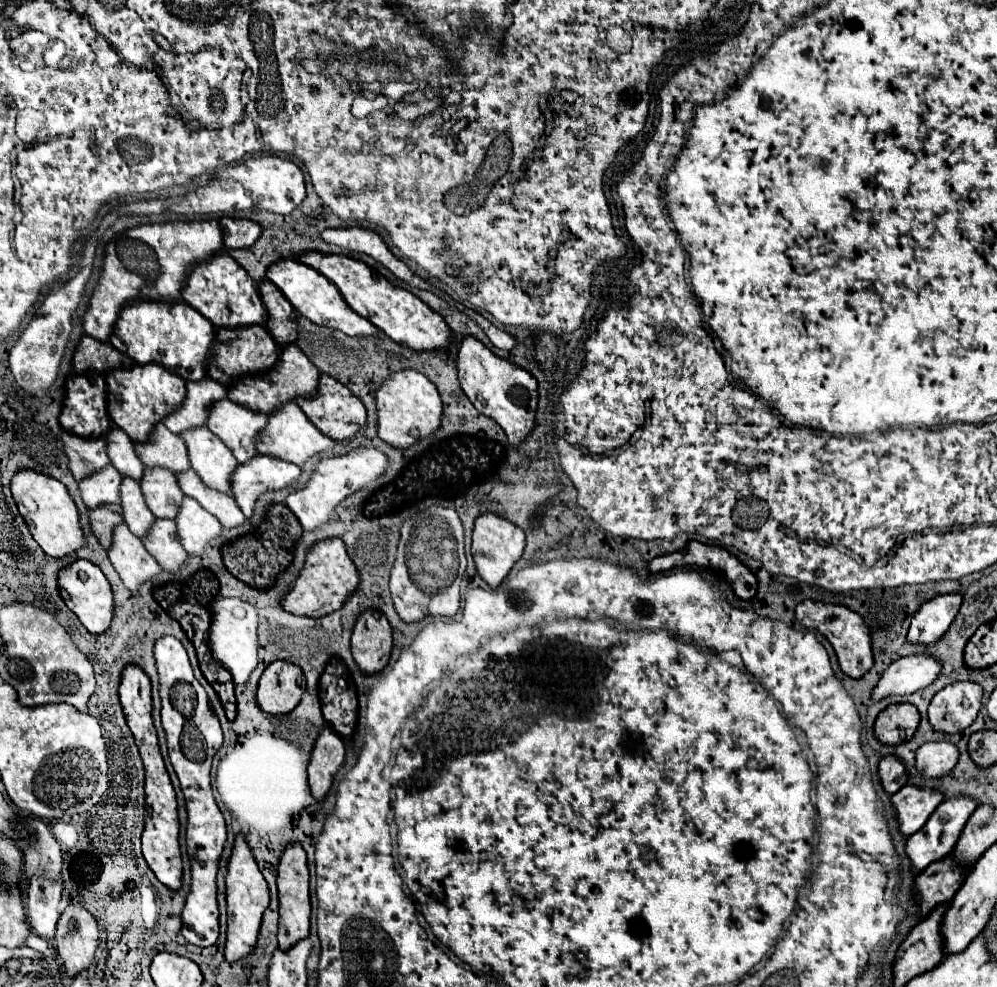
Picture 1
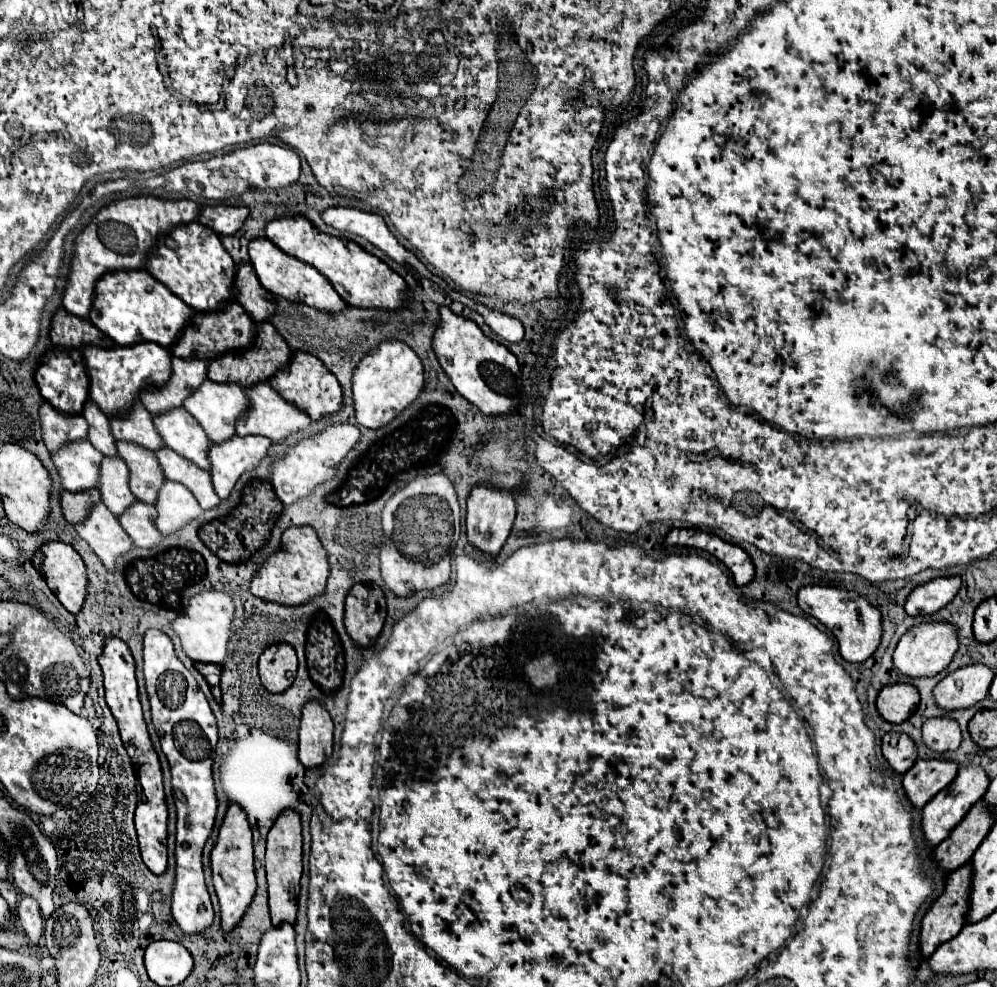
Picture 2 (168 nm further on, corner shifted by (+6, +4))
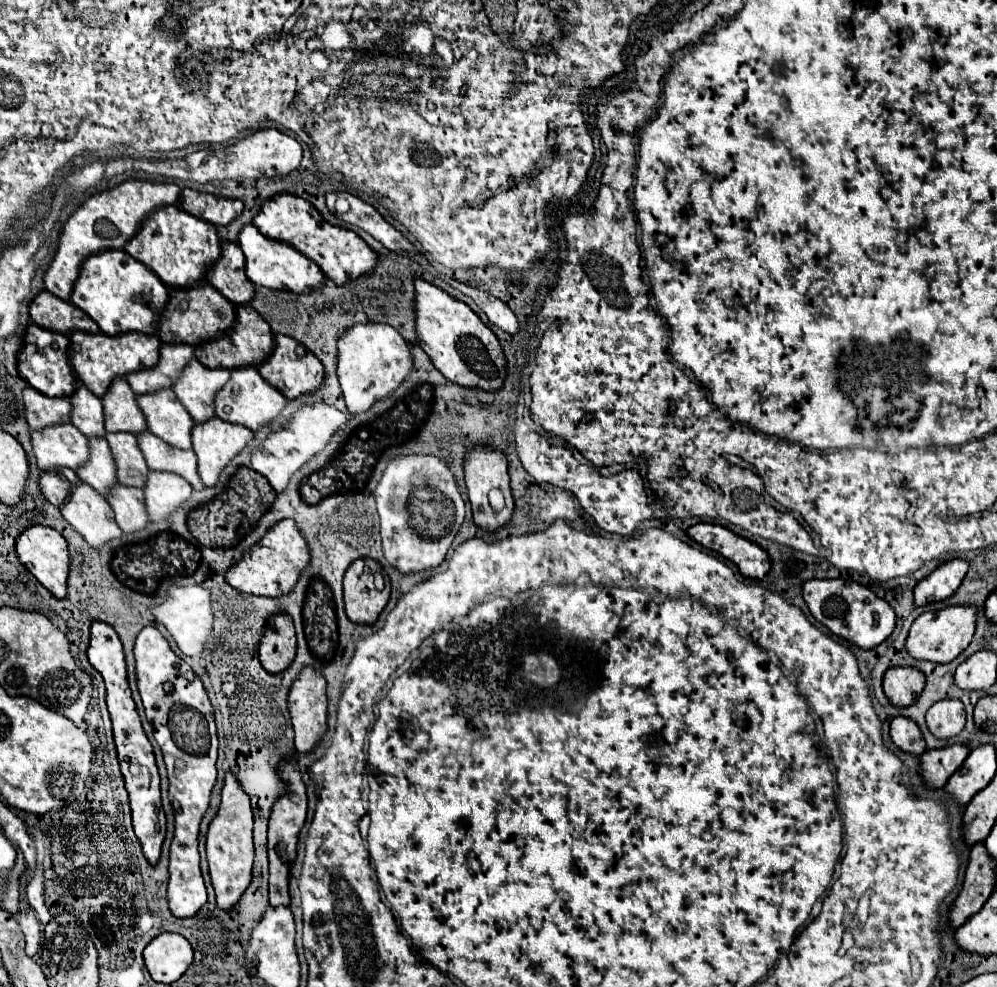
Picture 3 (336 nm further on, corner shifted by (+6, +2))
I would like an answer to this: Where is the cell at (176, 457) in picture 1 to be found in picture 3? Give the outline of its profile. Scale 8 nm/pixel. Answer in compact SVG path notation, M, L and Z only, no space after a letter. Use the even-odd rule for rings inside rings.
M116 380L102 400L104 428L106 432L130 432L138 434L146 428L144 414L136 404L136 396L126 380Z

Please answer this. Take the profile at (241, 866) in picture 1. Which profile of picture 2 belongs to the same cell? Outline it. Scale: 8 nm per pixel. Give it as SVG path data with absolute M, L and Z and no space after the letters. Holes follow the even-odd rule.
M230 804L218 842L212 850L212 874L214 874L214 888L220 900L222 910L222 930L232 932L236 924L246 914L248 906L252 904L252 898L256 896L256 876L254 876L254 858L252 858L252 830L246 820L246 814L240 810L240 806Z

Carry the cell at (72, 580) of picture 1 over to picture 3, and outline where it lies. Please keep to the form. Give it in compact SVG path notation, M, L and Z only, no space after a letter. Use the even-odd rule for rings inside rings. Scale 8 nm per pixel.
M34 524L32 528L26 528L20 538L16 538L16 556L18 560L36 576L36 580L50 590L56 598L66 596L66 580L68 580L68 544L60 532L56 532L50 526Z

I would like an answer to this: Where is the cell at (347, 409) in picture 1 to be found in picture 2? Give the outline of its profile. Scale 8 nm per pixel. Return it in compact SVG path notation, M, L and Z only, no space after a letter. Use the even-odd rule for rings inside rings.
M294 352L290 366L286 366L284 370L280 370L270 384L274 386L276 392L282 394L282 398L286 398L290 404L294 404L296 408L300 408L302 412L306 412L312 420L320 420L324 416L336 414L344 408L344 398L342 398L342 386L336 380L336 376L332 372L328 372L328 368L312 354L304 354L304 352Z

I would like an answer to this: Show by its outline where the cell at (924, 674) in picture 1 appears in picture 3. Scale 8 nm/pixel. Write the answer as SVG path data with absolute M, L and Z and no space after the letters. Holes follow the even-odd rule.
M962 604L962 606L948 606L938 612L922 612L908 634L906 648L908 652L918 658L918 660L930 660L938 664L946 664L954 660L960 652L964 652L974 636L976 630L976 614L978 608L972 604Z

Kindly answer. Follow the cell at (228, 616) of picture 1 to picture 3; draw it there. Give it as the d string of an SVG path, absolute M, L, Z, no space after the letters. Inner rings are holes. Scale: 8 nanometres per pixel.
M170 586L168 596L162 604L150 608L156 620L160 620L166 630L176 640L176 646L186 656L200 656L210 634L212 634L212 604L210 604L210 592L200 586Z

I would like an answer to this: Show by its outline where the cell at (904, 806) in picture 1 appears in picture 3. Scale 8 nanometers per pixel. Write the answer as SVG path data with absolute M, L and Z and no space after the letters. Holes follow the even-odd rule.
M952 744L938 750L926 750L920 756L922 776L928 788L942 788L948 778L962 766L970 748L966 744Z

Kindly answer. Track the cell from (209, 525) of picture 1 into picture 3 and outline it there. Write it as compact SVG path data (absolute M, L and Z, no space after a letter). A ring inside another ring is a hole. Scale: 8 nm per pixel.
M148 472L144 484L144 502L152 522L168 518L192 494L192 486L174 472Z

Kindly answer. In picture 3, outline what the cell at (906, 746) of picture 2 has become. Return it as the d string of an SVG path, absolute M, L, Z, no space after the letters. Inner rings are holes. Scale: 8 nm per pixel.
M896 716L890 722L890 736L898 748L910 754L922 754L926 750L922 732L914 720L908 720L904 716Z

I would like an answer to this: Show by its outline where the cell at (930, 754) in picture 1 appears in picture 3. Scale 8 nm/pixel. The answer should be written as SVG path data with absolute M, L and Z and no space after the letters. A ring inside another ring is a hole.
M944 698L930 706L926 722L936 738L952 738L964 728L964 704L956 698Z

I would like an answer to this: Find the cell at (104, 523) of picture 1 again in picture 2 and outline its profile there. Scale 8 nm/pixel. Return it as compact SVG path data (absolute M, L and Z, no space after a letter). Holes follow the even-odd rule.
M96 488L92 490L84 490L84 492L64 492L62 494L62 510L64 510L64 518L74 526L80 524L92 510L92 506L96 506L96 502L100 502L100 492Z

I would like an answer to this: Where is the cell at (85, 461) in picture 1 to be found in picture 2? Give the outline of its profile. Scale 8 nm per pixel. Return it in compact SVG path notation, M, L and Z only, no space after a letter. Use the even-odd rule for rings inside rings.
M48 402L40 406L40 420L44 442L50 452L56 452L70 442L88 438L88 424L84 416L58 414Z

